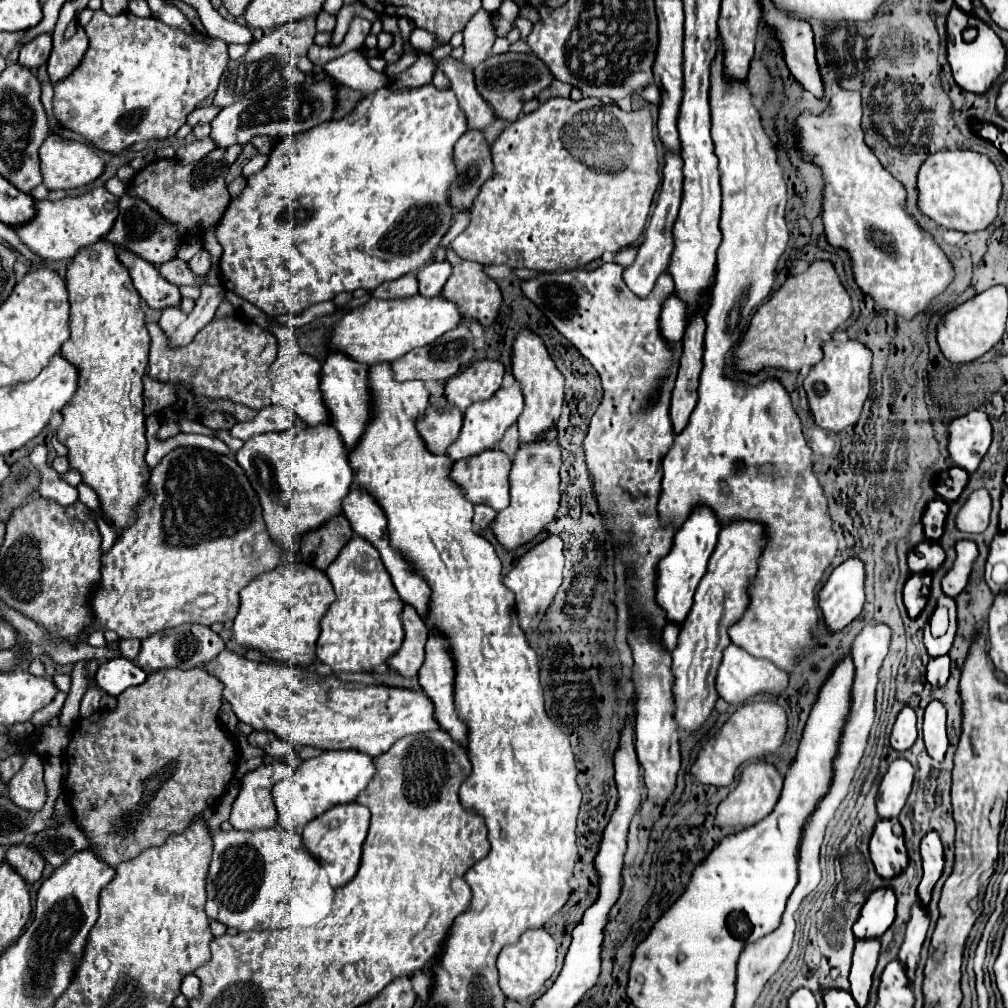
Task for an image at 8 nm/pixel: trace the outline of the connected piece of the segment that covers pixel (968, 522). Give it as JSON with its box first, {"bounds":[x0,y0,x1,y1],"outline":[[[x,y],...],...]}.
{"bounds":[955,490,991,532],"outline":[[[975,490],[969,494],[967,502],[961,506],[959,514],[955,516],[955,526],[961,532],[983,532],[989,524],[991,514],[991,498],[987,490]]]}

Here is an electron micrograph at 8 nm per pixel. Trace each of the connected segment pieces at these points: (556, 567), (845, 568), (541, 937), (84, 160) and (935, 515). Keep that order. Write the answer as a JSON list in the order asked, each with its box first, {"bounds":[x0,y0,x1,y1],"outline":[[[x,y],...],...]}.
[{"bounds":[503,536,563,632],"outline":[[[549,536],[543,542],[539,542],[503,578],[503,584],[515,594],[515,600],[517,600],[515,608],[517,608],[517,616],[523,632],[537,630],[549,604],[555,600],[555,594],[559,592],[561,582],[563,582],[563,542],[559,536]]]},{"bounds":[819,558,863,634],"outline":[[[849,558],[831,572],[829,580],[819,592],[819,610],[829,632],[835,634],[843,630],[863,610],[863,580],[863,562],[857,558]]]},{"bounds":[497,930,557,1002],"outline":[[[527,930],[519,942],[505,946],[497,956],[497,970],[499,970],[499,986],[503,994],[511,1000],[523,1002],[535,996],[541,986],[551,978],[555,970],[555,958],[557,958],[557,944],[555,940],[543,930]]]},{"bounds":[39,134,105,190],"outline":[[[49,134],[43,146],[39,148],[39,158],[41,158],[41,176],[47,190],[73,190],[87,186],[93,180],[97,180],[105,170],[105,160],[97,154],[95,148],[73,140],[63,140],[53,134]]]},{"bounds":[923,498,947,540],"outline":[[[935,498],[927,504],[923,512],[923,532],[927,540],[939,540],[943,534],[943,524],[945,524],[945,514],[947,514],[947,504],[941,498]]]}]

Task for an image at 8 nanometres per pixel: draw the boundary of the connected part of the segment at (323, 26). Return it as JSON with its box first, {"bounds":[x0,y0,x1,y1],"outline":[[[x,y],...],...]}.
{"bounds":[317,12,335,32],"outline":[[[319,12],[317,16],[317,30],[319,32],[331,32],[335,28],[335,16],[327,14],[327,12]]]}

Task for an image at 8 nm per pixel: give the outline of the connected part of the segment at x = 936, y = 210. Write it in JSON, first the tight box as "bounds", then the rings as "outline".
{"bounds":[917,150,1001,232],"outline":[[[943,150],[931,154],[917,172],[917,206],[941,228],[959,232],[985,230],[995,222],[1001,198],[1001,178],[995,164],[971,150]]]}

